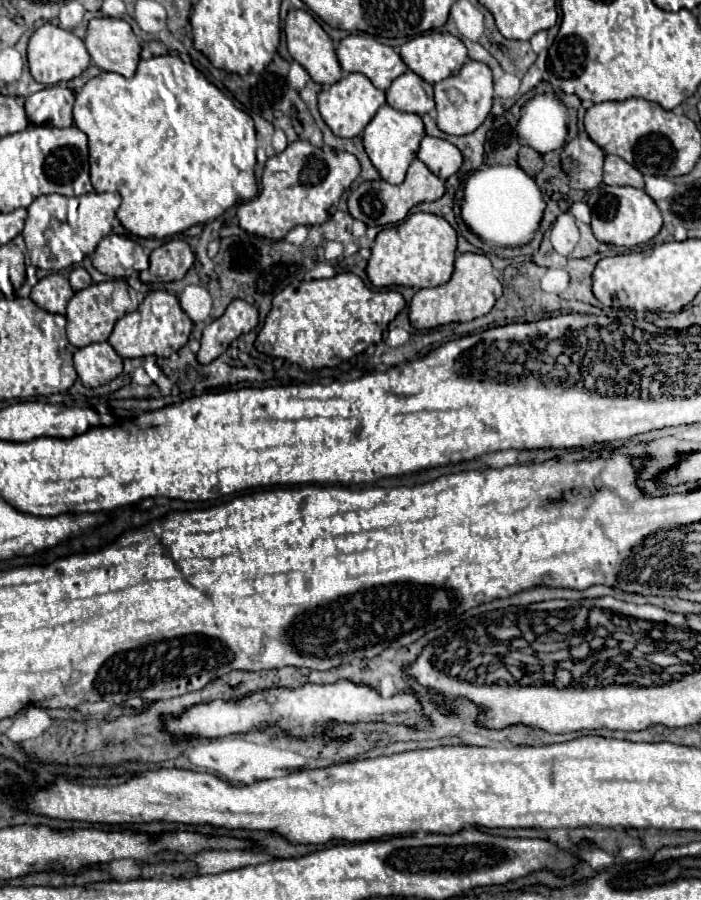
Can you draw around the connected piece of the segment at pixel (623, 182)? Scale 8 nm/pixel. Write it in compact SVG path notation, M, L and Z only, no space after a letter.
M610 154L606 156L606 162L604 162L604 184L644 188L644 176L620 156Z

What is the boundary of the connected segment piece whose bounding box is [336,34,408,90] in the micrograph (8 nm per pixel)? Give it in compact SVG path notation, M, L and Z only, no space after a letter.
M360 34L346 36L336 54L344 72L360 72L380 90L388 90L392 80L408 70L394 48Z

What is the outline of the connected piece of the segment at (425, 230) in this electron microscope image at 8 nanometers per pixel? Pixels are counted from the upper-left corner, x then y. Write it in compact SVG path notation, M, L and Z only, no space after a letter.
M416 212L404 224L386 228L376 236L372 256L368 260L368 280L376 288L384 286L412 286L432 288L446 284L454 270L456 258L456 230L436 214Z

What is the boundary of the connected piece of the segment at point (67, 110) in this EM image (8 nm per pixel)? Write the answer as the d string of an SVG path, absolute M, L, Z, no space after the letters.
M50 86L26 98L26 114L34 124L50 124L56 128L72 126L74 92L66 86Z

